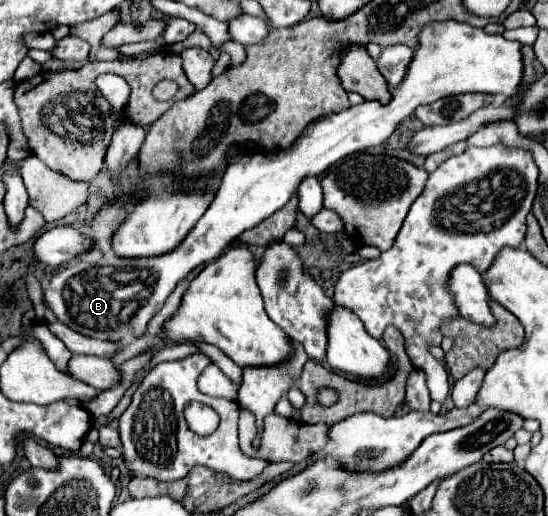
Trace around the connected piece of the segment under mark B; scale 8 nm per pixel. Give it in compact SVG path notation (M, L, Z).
M460 21L424 25L420 29L418 47L414 49L406 77L402 79L400 87L390 91L392 99L388 105L378 101L352 105L340 113L312 121L288 149L270 151L264 155L248 153L240 157L240 161L226 167L208 211L174 251L156 257L132 259L102 255L98 259L74 263L50 279L44 295L46 301L50 303L58 321L82 335L114 343L142 337L150 319L164 307L170 293L186 275L190 275L202 263L206 265L220 257L222 251L242 235L242 231L256 227L284 207L296 193L302 179L310 175L318 177L344 157L382 145L404 119L414 115L418 105L430 105L442 97L460 93L492 93L512 97L522 79L520 47L522 45L518 41L508 41L502 35L488 35L482 29Z

